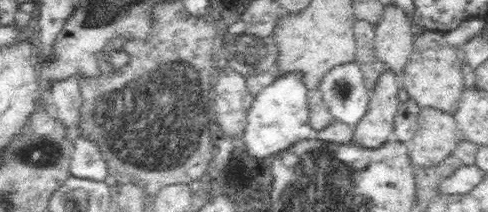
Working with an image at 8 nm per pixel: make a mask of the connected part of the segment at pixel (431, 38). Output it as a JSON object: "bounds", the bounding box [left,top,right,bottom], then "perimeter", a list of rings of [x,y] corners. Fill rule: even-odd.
{"bounds":[401,30,466,113],"perimeter":[[[426,30],[415,37],[413,52],[401,82],[409,96],[418,100],[420,106],[432,106],[446,113],[454,113],[459,108],[462,94],[466,90],[463,65],[460,49],[449,46],[443,32]]]}

